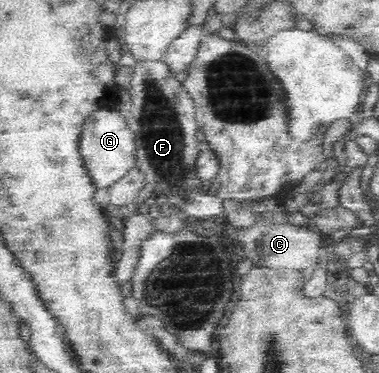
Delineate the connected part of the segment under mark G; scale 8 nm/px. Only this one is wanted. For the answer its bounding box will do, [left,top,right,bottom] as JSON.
[80,107,137,189]

